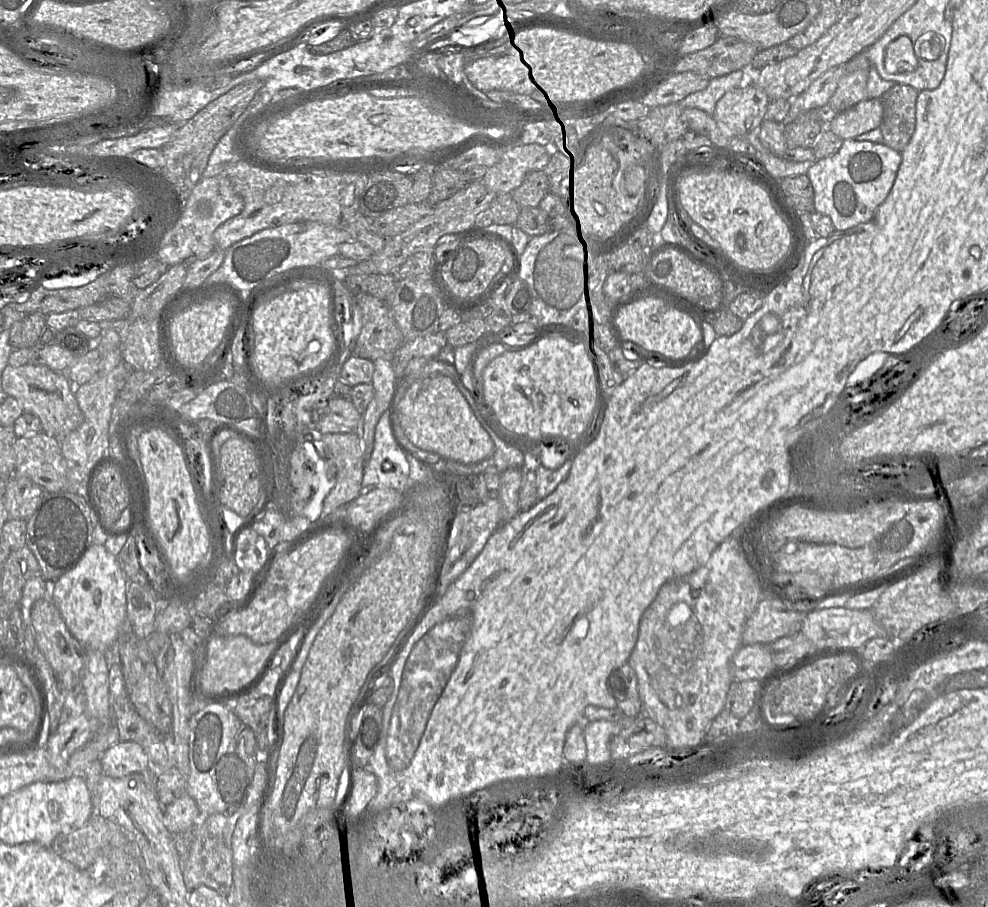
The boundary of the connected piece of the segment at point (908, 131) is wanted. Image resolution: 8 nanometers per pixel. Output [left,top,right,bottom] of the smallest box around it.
[879,83,919,152]

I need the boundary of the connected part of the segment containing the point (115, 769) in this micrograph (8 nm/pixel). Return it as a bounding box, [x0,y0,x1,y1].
[100,741,149,778]

